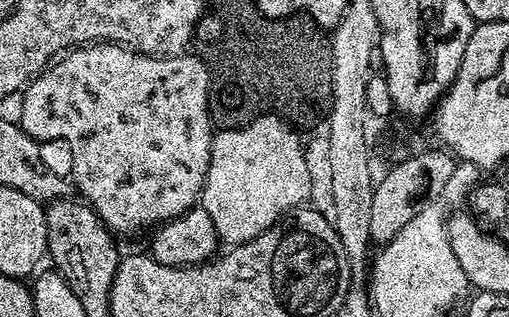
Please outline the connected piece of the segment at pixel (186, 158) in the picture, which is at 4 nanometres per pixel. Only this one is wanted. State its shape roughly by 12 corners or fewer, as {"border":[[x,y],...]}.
{"border":[[88,43],[17,122],[71,150],[108,231],[194,199],[213,130],[195,53]]}

